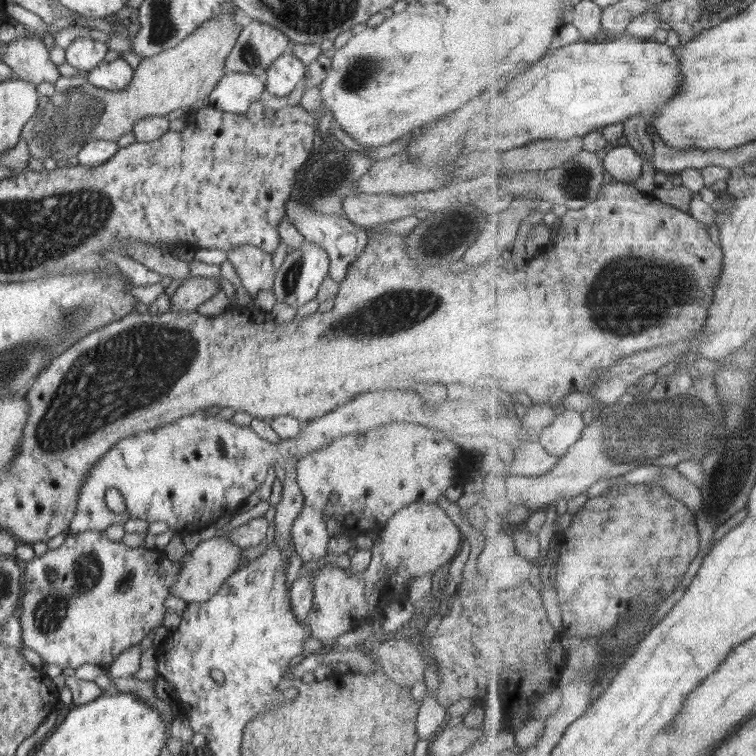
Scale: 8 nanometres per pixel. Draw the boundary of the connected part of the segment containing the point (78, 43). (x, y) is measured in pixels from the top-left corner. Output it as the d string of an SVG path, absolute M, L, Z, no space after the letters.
M79 37L65 50L66 62L80 70L90 71L105 60L108 51L104 42L91 37Z

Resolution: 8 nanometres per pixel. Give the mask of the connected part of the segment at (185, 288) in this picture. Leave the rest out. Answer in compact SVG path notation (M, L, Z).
M190 277L188 280L176 289L173 295L170 296L170 304L173 310L178 313L183 310L189 312L195 311L198 305L212 298L218 292L220 283L219 277Z

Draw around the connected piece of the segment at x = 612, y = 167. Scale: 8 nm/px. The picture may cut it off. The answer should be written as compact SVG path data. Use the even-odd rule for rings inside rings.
M622 142L608 151L605 166L616 180L634 182L642 178L646 160L632 145Z

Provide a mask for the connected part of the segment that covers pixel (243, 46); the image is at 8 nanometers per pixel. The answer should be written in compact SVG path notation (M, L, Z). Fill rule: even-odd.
M252 20L243 26L234 48L225 62L225 70L263 77L289 46L289 38L281 30L264 22Z

